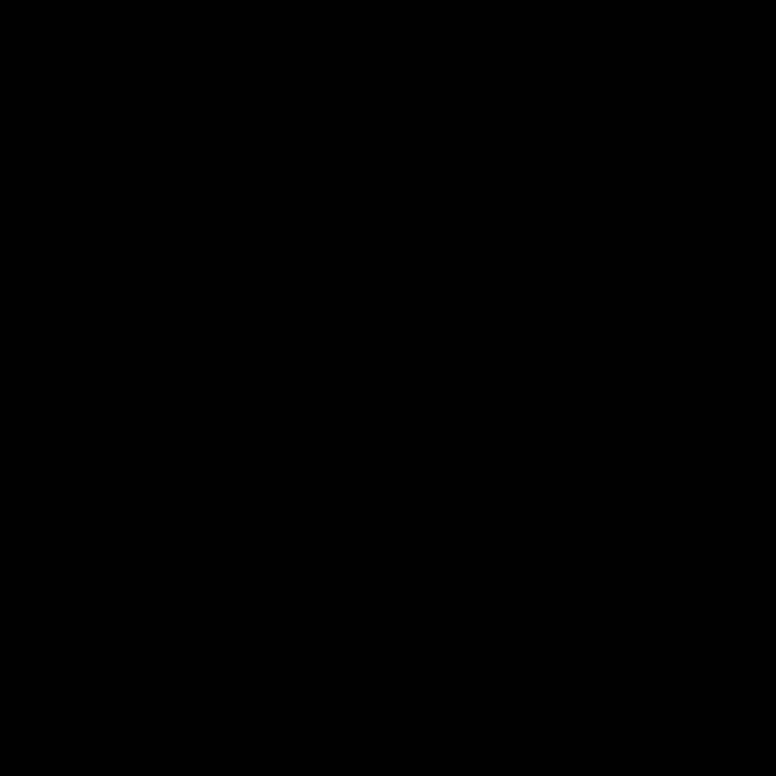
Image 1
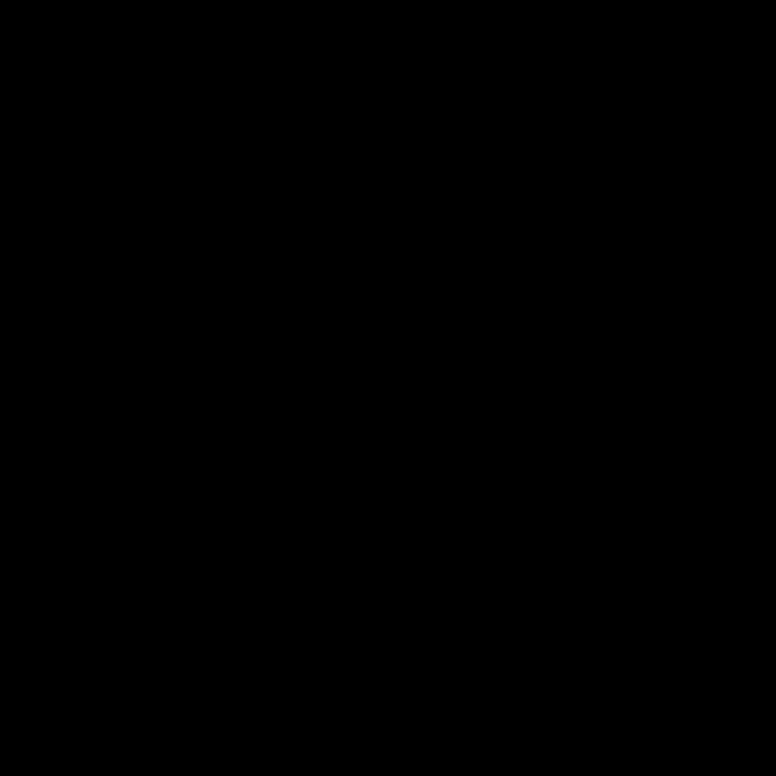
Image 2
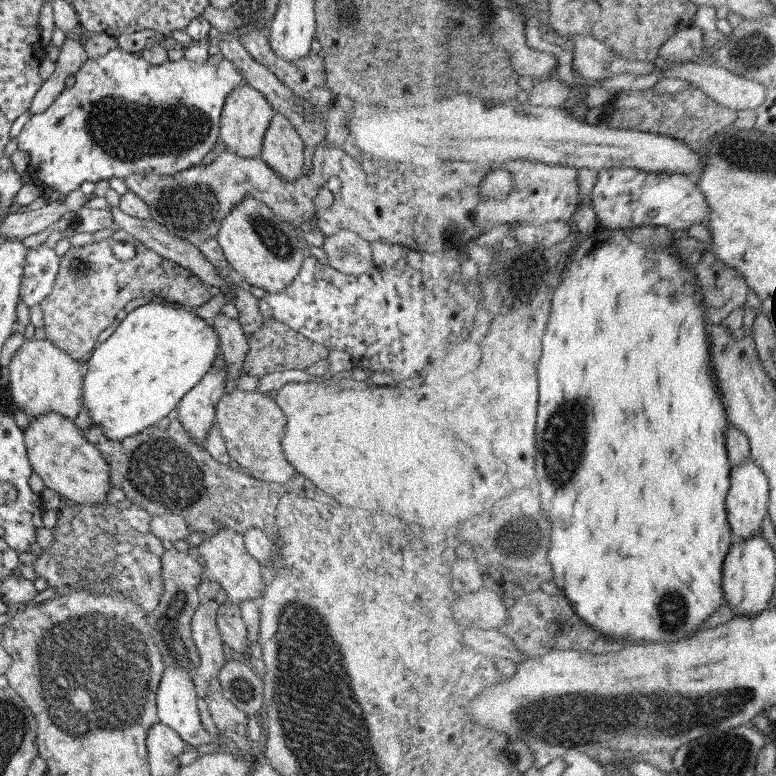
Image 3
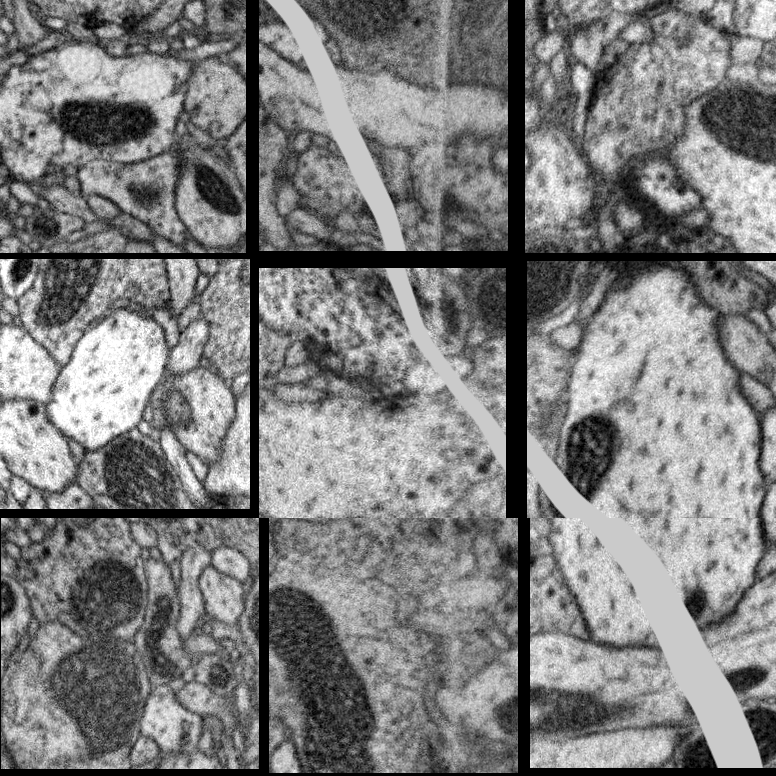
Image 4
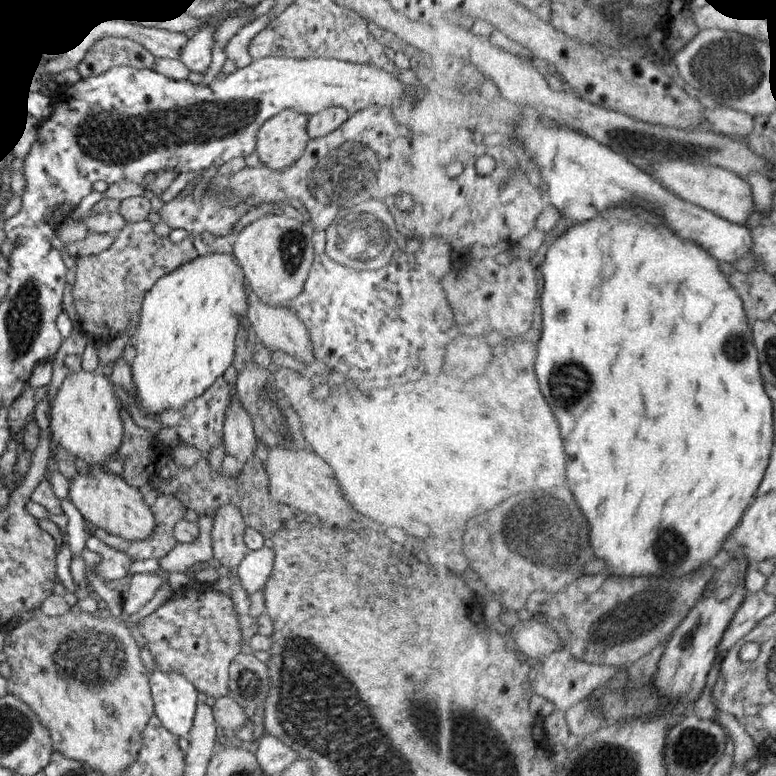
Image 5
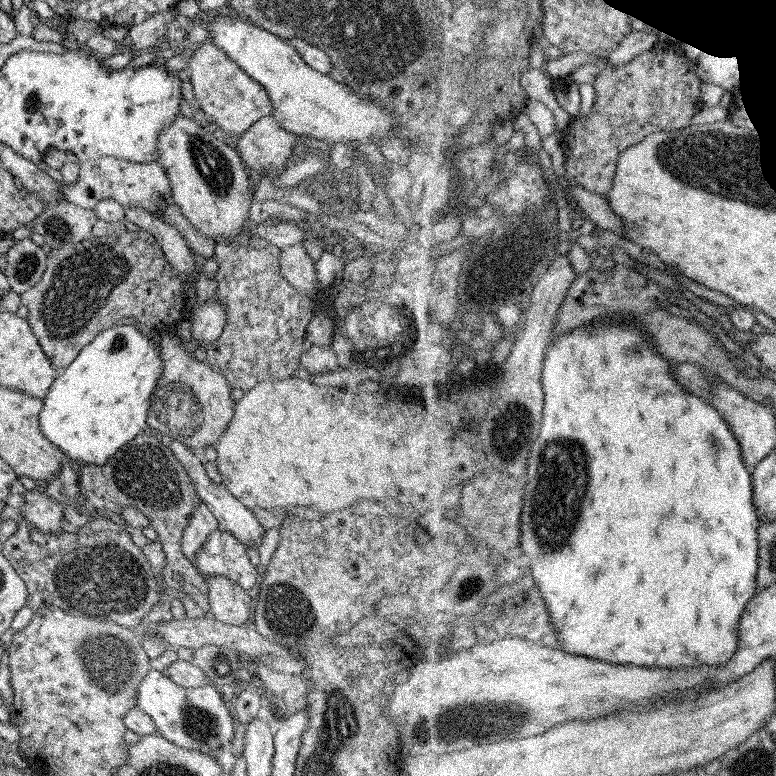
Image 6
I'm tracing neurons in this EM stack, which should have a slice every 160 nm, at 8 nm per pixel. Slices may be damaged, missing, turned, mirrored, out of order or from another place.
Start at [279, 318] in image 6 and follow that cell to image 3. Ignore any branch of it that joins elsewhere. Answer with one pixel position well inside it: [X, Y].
[275, 349]

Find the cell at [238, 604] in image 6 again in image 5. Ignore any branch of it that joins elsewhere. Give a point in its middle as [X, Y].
[228, 528]

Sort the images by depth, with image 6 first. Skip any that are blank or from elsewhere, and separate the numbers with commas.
6, 4, 3, 5

